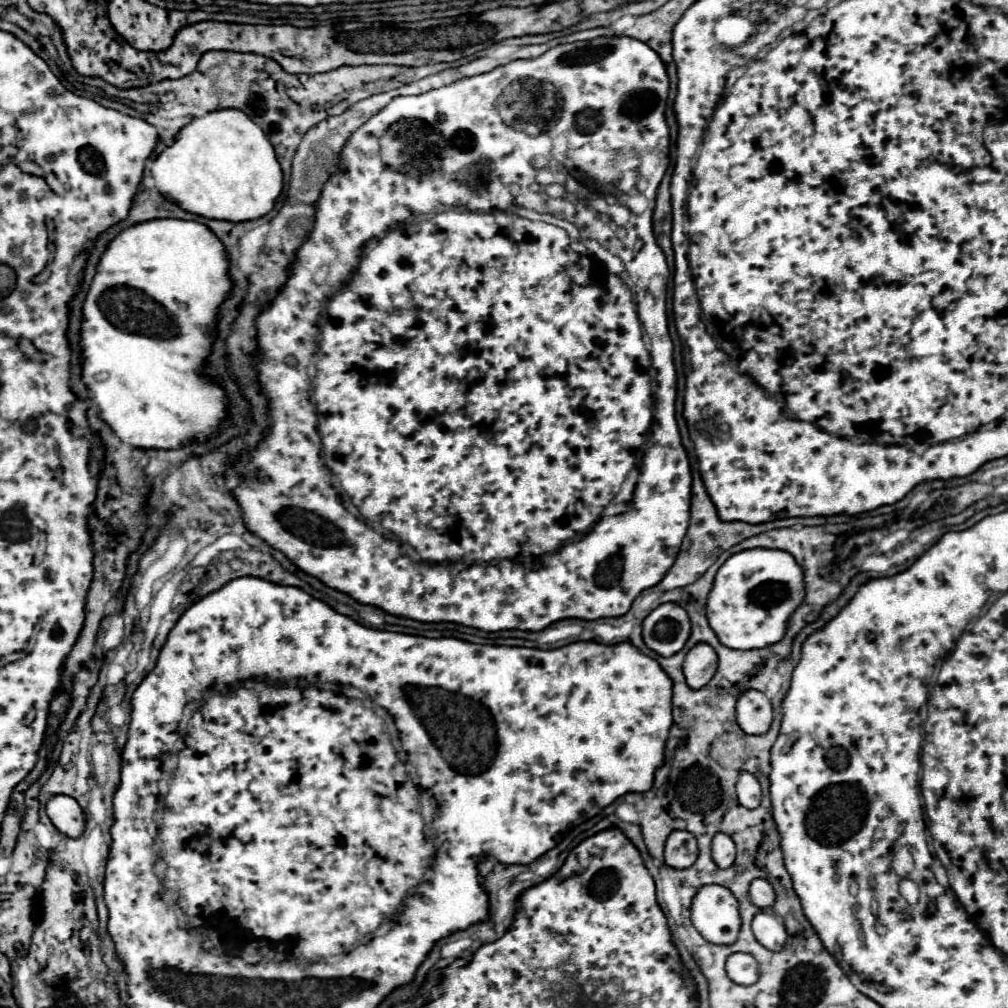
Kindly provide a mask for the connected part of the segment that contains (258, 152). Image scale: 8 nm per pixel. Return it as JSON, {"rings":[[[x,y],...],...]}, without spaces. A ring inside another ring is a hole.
{"rings":[[[213,110],[205,116],[193,118],[175,134],[173,144],[153,160],[151,174],[157,190],[179,208],[203,218],[229,222],[245,222],[265,216],[283,190],[283,172],[269,138],[241,110]]]}

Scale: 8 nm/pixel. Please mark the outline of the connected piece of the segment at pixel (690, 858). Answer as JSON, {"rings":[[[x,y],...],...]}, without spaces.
{"rings":[[[673,830],[665,842],[665,864],[671,868],[689,868],[697,860],[697,840],[691,832]]]}

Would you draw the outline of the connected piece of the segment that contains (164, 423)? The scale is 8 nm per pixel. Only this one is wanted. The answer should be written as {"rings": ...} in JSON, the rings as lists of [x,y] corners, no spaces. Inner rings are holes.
{"rings":[[[157,218],[157,220],[147,220],[133,224],[129,228],[123,228],[105,248],[97,262],[97,274],[89,286],[89,292],[83,302],[81,310],[81,358],[83,358],[83,370],[81,378],[87,390],[87,396],[93,400],[93,404],[99,410],[99,418],[109,424],[109,428],[125,442],[135,448],[157,448],[157,450],[173,450],[179,448],[181,444],[189,444],[191,438],[197,440],[207,440],[217,428],[219,422],[223,420],[223,414],[227,414],[227,398],[225,392],[211,382],[209,378],[199,376],[199,368],[203,366],[209,350],[211,350],[211,330],[217,324],[217,314],[219,314],[219,304],[227,298],[231,290],[231,278],[229,278],[229,258],[227,252],[221,244],[221,240],[203,224],[199,222],[187,222],[187,220],[169,220],[169,218]]]}

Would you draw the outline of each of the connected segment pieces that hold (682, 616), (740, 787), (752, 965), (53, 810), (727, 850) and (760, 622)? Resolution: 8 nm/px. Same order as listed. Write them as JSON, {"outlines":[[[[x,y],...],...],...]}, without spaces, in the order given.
{"outlines":[[[[661,604],[643,620],[643,640],[659,656],[677,654],[689,638],[689,616],[677,604]]],[[[741,772],[737,778],[737,798],[745,808],[755,808],[761,802],[761,786],[751,772]]],[[[731,954],[725,962],[725,972],[729,976],[729,980],[733,980],[735,984],[743,984],[749,986],[751,982],[755,982],[757,974],[757,962],[753,956],[749,954]]],[[[65,794],[51,796],[47,800],[45,812],[47,812],[49,820],[53,822],[53,826],[59,832],[63,832],[63,834],[67,834],[71,838],[77,838],[77,836],[83,834],[85,816],[83,816],[83,810],[81,810],[81,806],[77,804],[75,798],[65,796]]],[[[721,832],[715,834],[711,850],[713,850],[713,862],[719,868],[729,868],[735,862],[735,844],[727,834]]],[[[753,548],[743,550],[733,556],[729,556],[721,568],[715,574],[713,588],[707,596],[707,620],[711,630],[717,634],[719,642],[733,650],[751,650],[751,648],[763,648],[769,644],[779,642],[787,630],[787,618],[791,616],[791,610],[795,610],[805,598],[803,590],[803,570],[799,570],[799,564],[791,554],[783,550],[767,550],[767,548]]]]}

